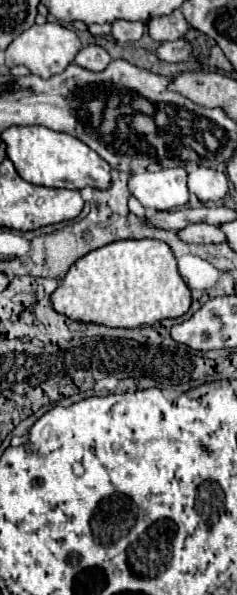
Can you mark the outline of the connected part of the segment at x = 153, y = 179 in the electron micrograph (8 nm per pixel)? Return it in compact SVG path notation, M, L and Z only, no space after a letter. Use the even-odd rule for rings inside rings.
M182 167L132 175L128 187L144 207L156 211L170 211L174 207L184 207L190 201L188 173Z

